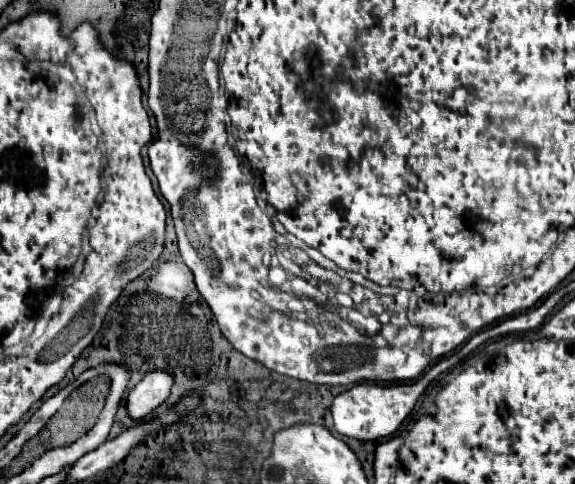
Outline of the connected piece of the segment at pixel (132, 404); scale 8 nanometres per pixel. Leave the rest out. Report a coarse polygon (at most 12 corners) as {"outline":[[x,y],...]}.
{"outline":[[164,369],[146,377],[128,395],[128,413],[148,417],[172,391]]}

